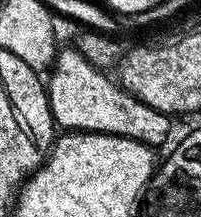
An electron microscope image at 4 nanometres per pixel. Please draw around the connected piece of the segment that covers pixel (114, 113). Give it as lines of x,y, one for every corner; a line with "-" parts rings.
76,49
59,50
48,76
50,112
59,128
99,131
101,135
119,135
151,145
159,145
170,135
171,116
128,94
107,72
92,66

